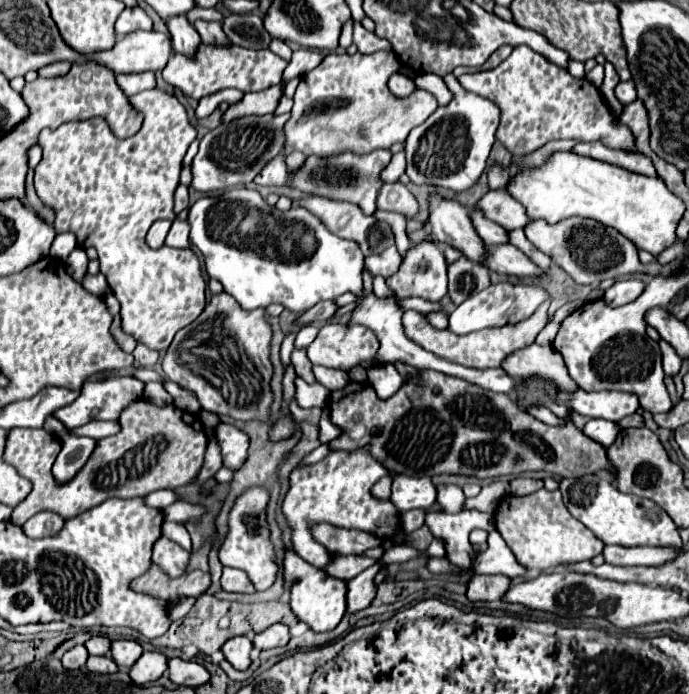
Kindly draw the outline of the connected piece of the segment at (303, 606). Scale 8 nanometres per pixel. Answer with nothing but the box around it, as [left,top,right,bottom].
[284,550,346,632]

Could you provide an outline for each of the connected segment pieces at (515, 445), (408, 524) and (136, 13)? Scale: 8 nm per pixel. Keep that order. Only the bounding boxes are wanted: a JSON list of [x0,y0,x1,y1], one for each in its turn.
[[330,370,612,478],[402,510,424,532],[116,8,152,36]]

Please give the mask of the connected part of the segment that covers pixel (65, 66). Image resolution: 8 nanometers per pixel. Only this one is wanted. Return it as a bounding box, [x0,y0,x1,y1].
[38,62,70,78]

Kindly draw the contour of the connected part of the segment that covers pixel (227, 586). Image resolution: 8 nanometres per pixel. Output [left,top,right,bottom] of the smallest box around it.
[220,568,254,594]

